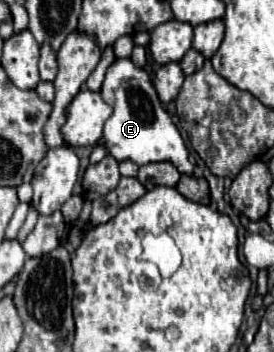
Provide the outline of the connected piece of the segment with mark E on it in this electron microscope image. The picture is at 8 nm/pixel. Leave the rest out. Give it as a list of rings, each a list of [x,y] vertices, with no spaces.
[[[115,59],[115,63],[105,73],[101,97],[113,107],[113,115],[105,123],[103,137],[109,153],[117,161],[131,159],[137,165],[169,161],[179,169],[179,173],[189,177],[193,175],[187,147],[167,111],[161,109],[161,101],[157,99],[155,87],[145,69],[135,67],[131,59]]]

